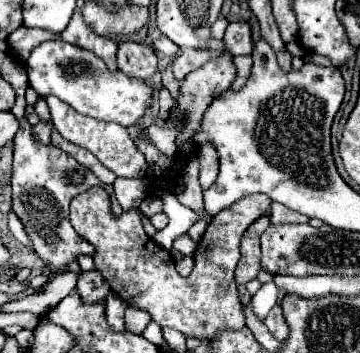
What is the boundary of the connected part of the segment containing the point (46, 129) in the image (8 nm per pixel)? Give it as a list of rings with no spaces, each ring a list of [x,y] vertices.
[[[40,121],[38,125],[34,125],[32,131],[34,131],[34,135],[36,135],[38,141],[50,143],[50,135],[52,135],[52,131],[54,131],[54,125],[52,125],[50,121]]]

